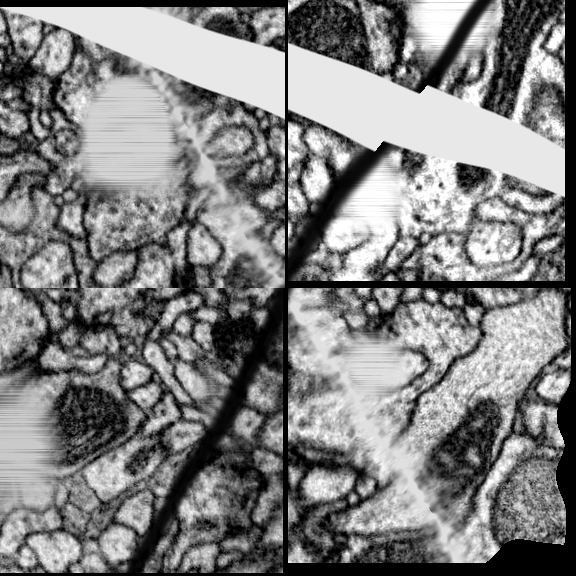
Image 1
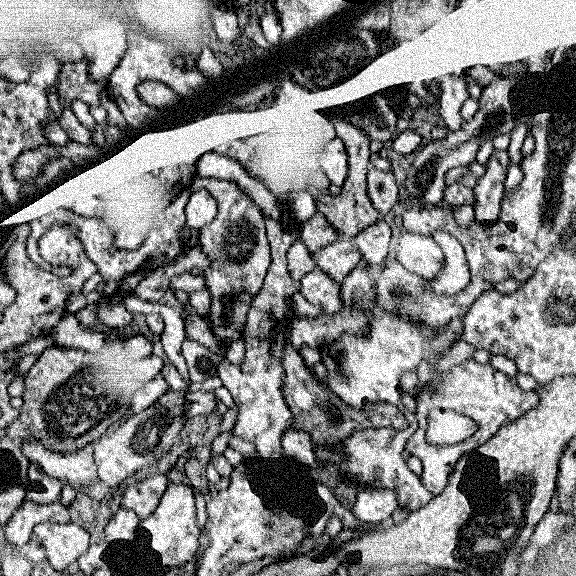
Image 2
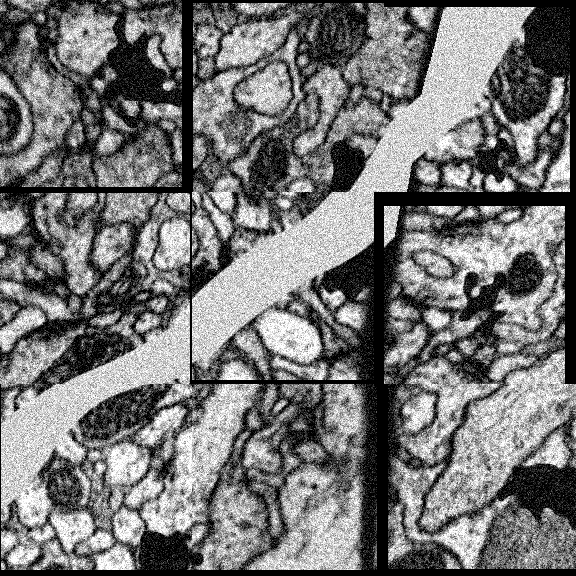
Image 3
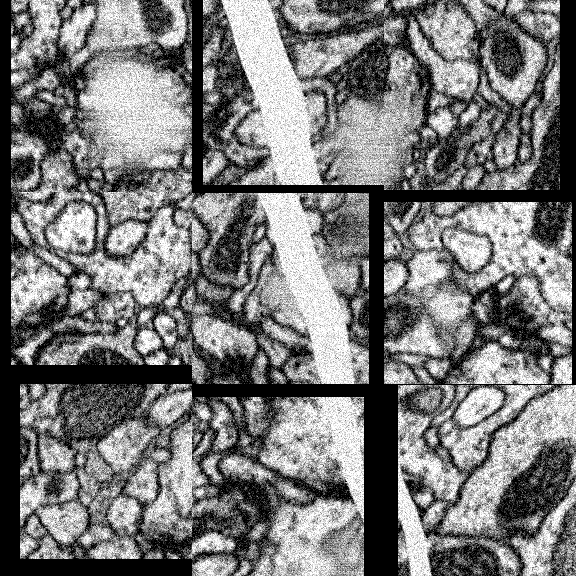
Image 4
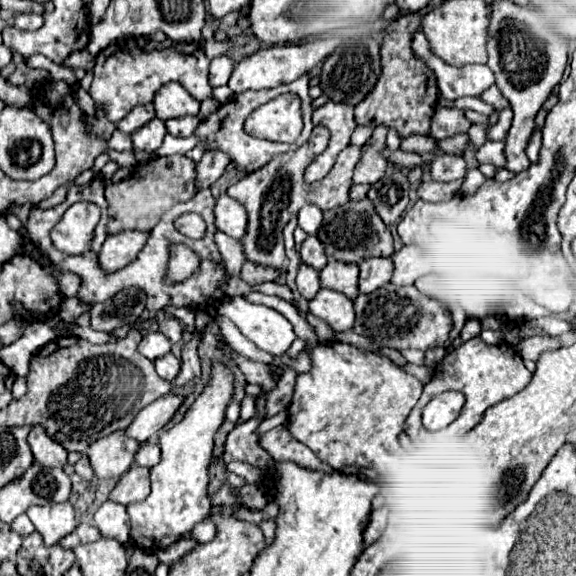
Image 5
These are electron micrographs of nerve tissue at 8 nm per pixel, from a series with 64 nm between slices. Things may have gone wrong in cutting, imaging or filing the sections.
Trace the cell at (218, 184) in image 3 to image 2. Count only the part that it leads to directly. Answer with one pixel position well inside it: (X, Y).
(201, 210)

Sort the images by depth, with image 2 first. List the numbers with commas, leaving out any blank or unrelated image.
2, 1, 4, 5, 3

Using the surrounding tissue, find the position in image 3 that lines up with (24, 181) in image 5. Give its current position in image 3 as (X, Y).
(6, 150)

